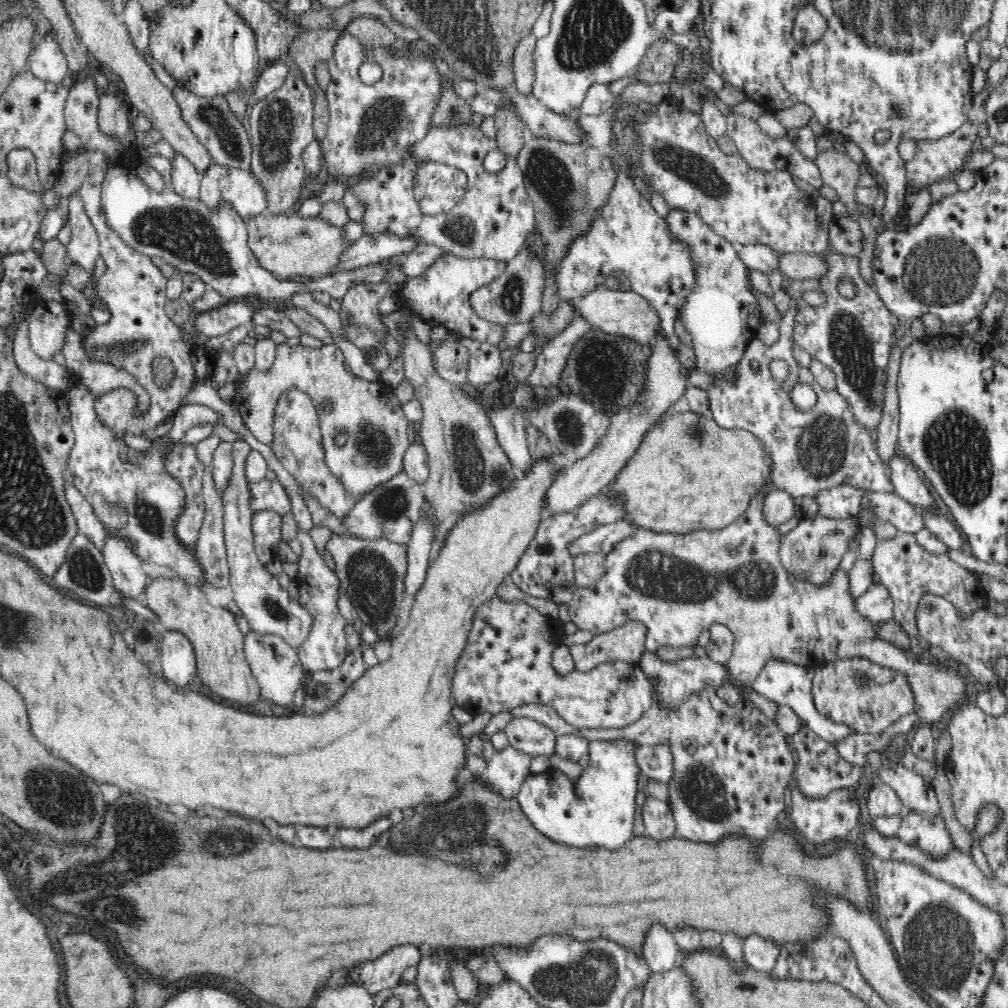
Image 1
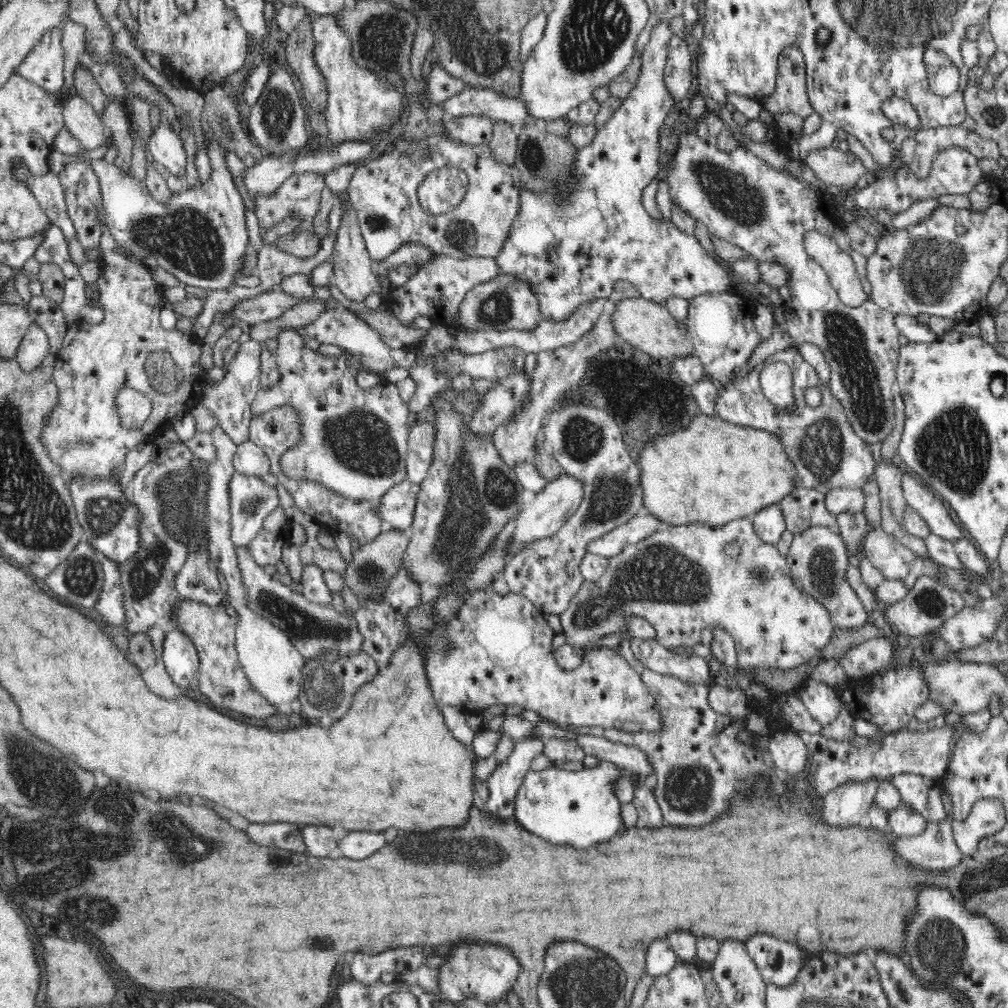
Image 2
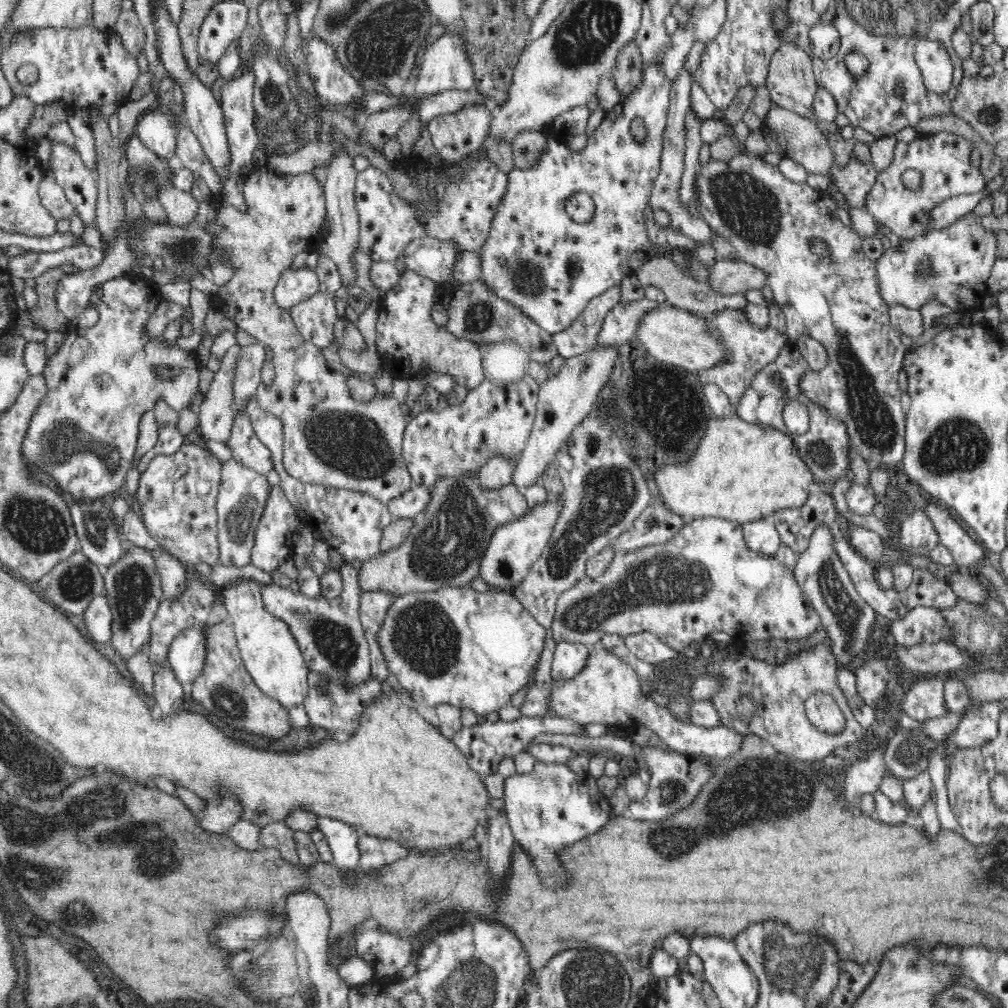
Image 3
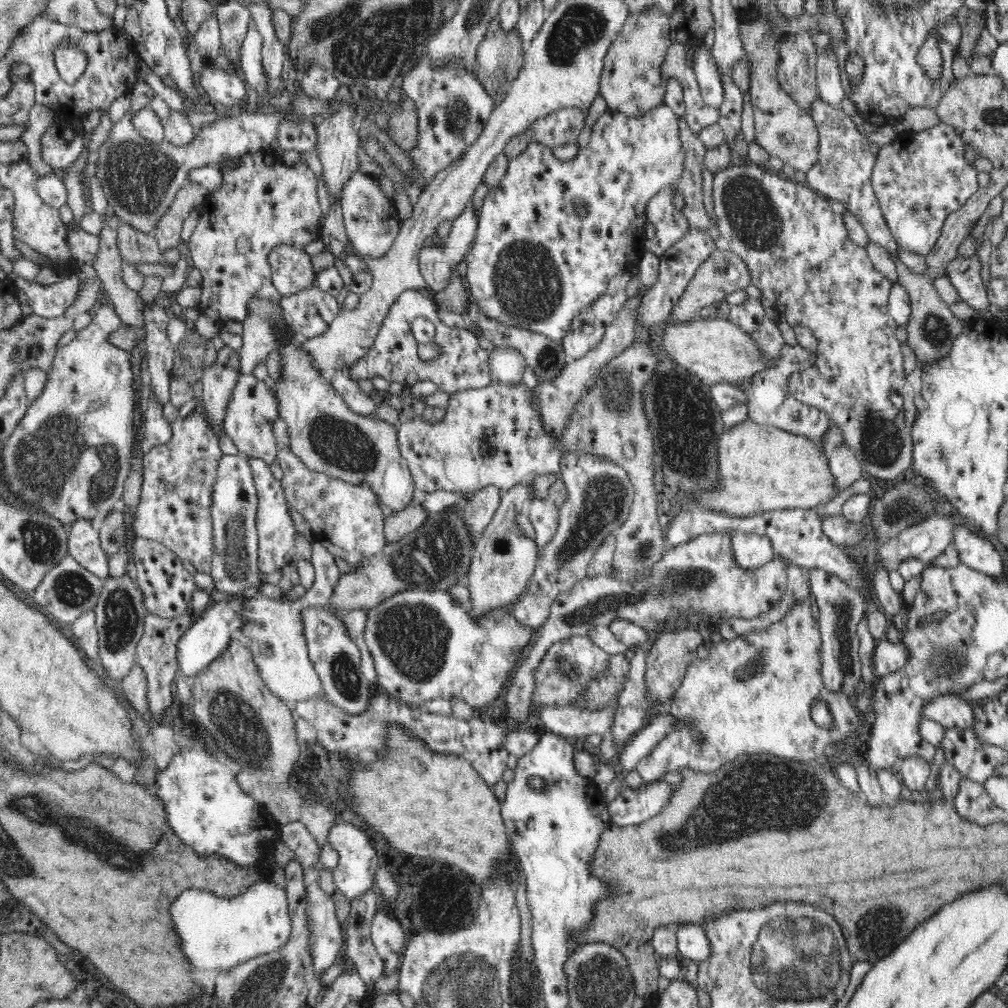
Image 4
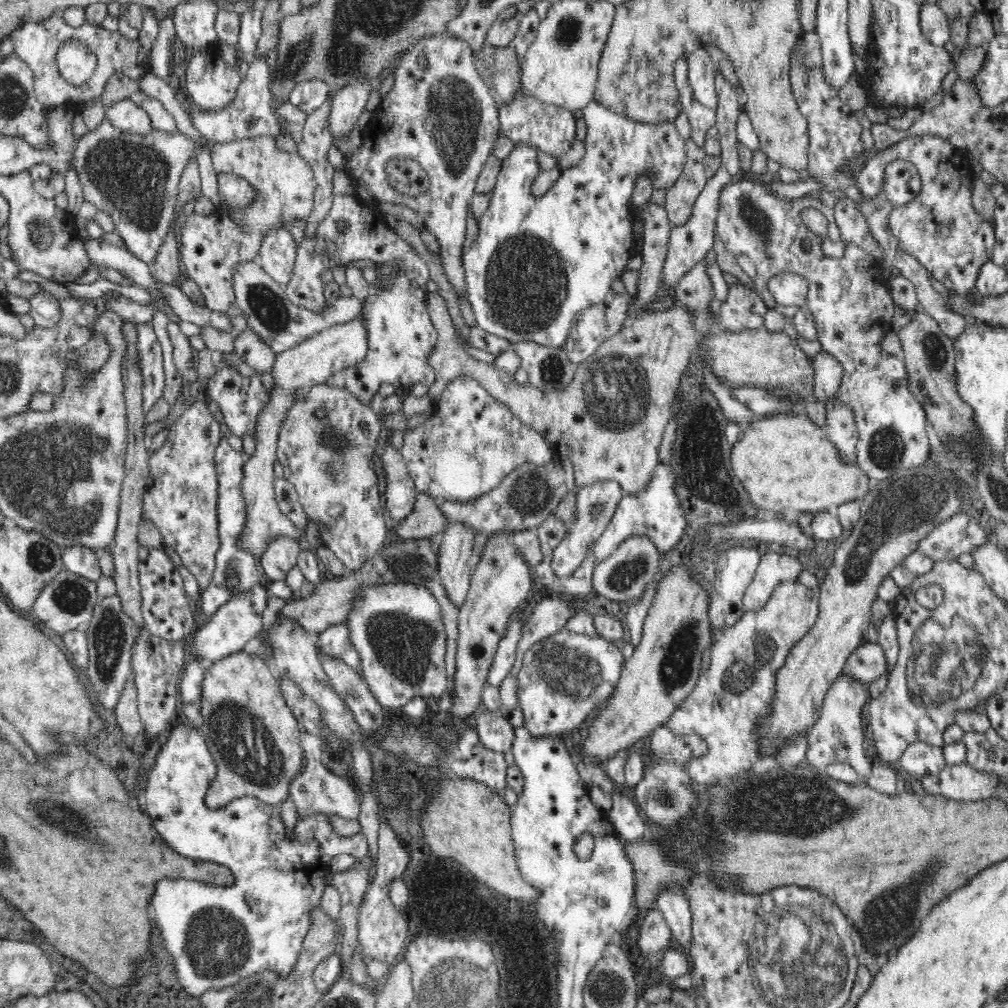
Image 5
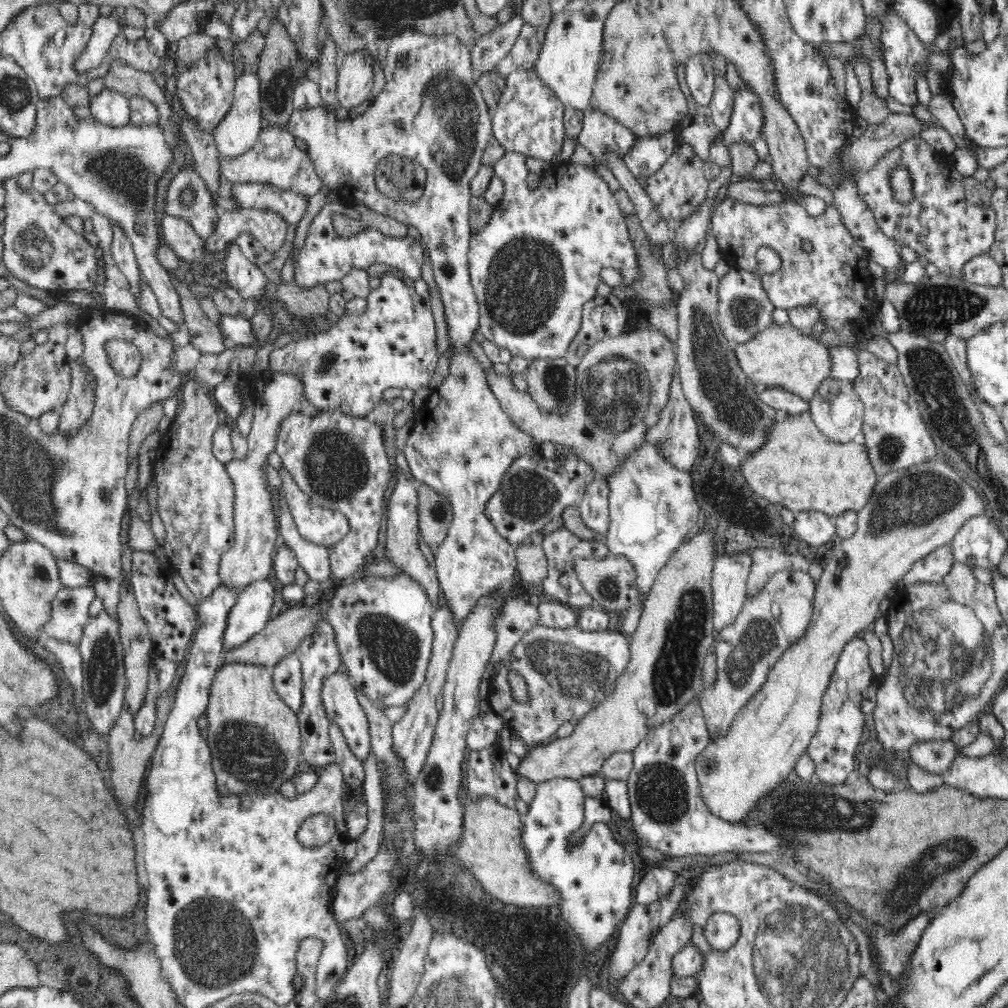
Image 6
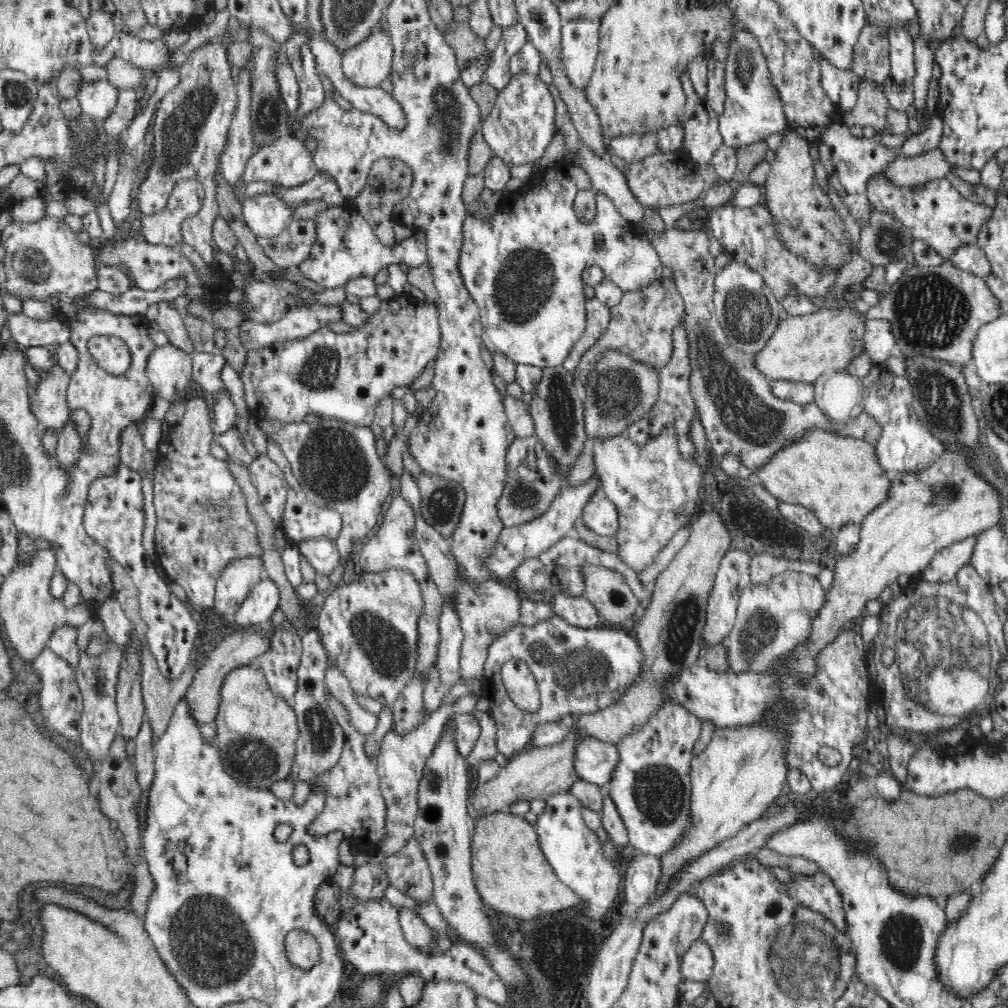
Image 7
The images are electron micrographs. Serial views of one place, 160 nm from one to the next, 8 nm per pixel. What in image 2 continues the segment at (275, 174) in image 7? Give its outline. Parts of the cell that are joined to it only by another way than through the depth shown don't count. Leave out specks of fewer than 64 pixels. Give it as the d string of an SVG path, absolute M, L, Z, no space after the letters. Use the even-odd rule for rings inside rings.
M314 172L293 174L289 176L274 194L256 194L252 200L255 202L255 214L262 232L270 230L276 223L282 222L285 218L299 216L303 220L300 227L293 231L312 230L313 218L320 208L322 190L325 187L325 175ZM285 329L276 339L278 350L275 358L280 380L268 391L258 391L251 402L251 418L282 405L290 405L298 413L301 440L280 458L282 472L290 478L316 481L350 499L380 501L391 486L407 478L405 460L413 415L400 397L398 388L383 381L374 389L362 389L357 384L354 365L348 357L324 356L306 348L306 338L296 329Z

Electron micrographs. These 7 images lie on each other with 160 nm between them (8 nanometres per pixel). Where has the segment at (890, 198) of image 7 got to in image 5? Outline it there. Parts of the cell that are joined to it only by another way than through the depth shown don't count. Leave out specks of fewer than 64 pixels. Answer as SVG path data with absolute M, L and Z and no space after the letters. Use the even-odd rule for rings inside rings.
M934 135L904 137L891 147L869 158L856 176L862 197L876 197L883 189L884 168L896 159L907 159L917 168L921 180L918 197L893 208L887 228L898 239L904 253L914 257L927 272L958 295L977 290L978 270L991 260L995 245L995 225L976 212L972 204L973 176L968 172L966 157L957 146Z

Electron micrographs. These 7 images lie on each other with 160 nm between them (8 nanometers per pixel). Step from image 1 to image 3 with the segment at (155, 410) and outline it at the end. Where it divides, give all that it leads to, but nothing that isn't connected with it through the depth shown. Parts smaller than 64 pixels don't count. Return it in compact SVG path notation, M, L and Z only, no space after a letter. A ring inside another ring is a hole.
M128 271L101 286L102 298L97 309L99 322L88 329L69 326L64 343L46 359L43 376L48 390L34 410L22 440L26 462L52 476L60 492L74 501L111 499L112 493L125 482L137 447L138 424L144 412L153 410L158 397L177 411L184 410L199 386L200 366L195 353L178 348L163 335L154 340L147 336L144 325L162 302L160 284Z

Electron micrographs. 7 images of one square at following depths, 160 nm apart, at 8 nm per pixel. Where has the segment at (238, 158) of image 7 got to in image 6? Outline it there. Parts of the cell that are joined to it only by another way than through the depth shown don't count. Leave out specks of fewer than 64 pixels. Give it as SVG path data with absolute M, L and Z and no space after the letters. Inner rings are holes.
M246 71L236 79L232 108L226 114L226 118L220 121L212 132L219 155L231 159L248 152L256 144L261 130L262 95L260 95L260 81L257 74Z

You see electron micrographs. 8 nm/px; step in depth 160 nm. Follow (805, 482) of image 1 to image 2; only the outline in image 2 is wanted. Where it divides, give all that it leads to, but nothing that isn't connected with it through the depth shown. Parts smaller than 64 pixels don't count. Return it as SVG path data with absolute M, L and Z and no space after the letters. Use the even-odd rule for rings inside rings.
M798 351L776 352L745 376L740 376L732 384L719 388L715 412L732 424L766 430L766 433L776 435L784 443L786 456L795 468L795 486L798 488L812 488L824 494L844 486L862 489L864 482L868 482L868 478L875 474L876 450L855 434L842 403L832 395L828 385L820 383L814 368L804 361ZM774 362L784 362L793 373L795 409L791 413L778 410L778 406L766 398L759 383L763 368ZM808 387L820 387L822 402L818 406L806 404L803 394L804 389Z

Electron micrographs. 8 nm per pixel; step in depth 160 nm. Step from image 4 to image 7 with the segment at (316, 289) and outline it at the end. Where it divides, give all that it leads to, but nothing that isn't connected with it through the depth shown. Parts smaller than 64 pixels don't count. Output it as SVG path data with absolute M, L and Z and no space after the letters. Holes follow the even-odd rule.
M343 206L328 207L319 212L315 218L317 226L316 240L308 256L297 266L305 277L314 280L322 286L322 289L332 289L346 284L354 277L374 277L384 266L399 264L406 268L416 268L427 262L427 246L424 242L417 240L414 236L401 242L394 242L390 246L382 244L382 241L374 234L370 223L356 209L346 209Z

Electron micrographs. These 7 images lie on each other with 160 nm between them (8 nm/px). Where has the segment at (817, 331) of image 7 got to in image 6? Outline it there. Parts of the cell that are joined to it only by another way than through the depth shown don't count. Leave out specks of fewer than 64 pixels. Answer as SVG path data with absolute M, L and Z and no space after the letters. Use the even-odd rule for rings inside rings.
M790 322L783 326L772 324L744 344L735 344L734 348L742 373L752 383L758 383L763 388L783 388L808 403L816 394L819 385L830 376L832 366L832 360L828 355L830 348L821 342L820 337L816 339L813 334L803 334Z

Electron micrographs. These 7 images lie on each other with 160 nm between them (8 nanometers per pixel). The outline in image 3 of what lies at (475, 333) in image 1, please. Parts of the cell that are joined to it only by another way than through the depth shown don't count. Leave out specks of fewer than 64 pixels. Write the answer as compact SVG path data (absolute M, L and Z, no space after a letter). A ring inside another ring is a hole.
M461 252L454 261L453 281L444 286L426 278L421 274L406 268L401 273L400 280L394 285L394 288L385 291L385 296L381 301L380 313L376 324L376 349L382 360L382 369L386 371L393 379L407 380L414 378L416 374L427 375L429 372L440 372L448 374L455 378L456 385L466 387L468 390L478 388L485 380L483 374L483 363L481 350L472 341L466 341L458 337L454 337L452 333L444 329L438 329L431 324L431 309L436 304L436 290L454 291L462 284L468 282L480 281L482 279L482 261L480 261L480 253Z

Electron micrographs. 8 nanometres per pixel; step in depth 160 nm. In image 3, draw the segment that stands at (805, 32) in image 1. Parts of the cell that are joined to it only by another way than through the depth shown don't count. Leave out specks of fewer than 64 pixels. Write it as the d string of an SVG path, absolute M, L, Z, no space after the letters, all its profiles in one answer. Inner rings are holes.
M790 42L779 45L778 50L770 58L768 76L766 76L765 84L769 90L772 103L776 103L776 105L794 113L798 113L800 116L814 120L818 128L825 134L839 132L833 120L832 122L815 120L813 108L818 84L815 81L811 56L798 45Z

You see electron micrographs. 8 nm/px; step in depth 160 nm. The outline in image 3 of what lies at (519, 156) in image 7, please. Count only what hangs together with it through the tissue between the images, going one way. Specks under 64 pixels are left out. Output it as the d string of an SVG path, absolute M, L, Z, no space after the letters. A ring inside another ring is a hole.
M587 106L572 108L548 123L546 132L550 138L565 142L574 135L586 132L586 123L590 113Z

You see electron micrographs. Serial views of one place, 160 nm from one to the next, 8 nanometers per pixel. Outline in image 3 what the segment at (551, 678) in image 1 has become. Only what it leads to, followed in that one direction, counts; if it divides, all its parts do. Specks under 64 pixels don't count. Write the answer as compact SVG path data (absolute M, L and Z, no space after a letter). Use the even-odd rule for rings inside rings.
M468 586L395 597L378 632L386 665L414 702L420 707L435 708L444 703L471 708L481 718L510 704L516 692L534 684L535 677L530 675L530 670L540 661L545 638L546 629L513 592L476 592ZM597 642L589 649L584 668L572 678L551 682L549 693L549 709L554 715L565 717L584 724L601 722L608 726L623 726L626 736L631 735L638 726L645 726L657 734L672 751L688 755L704 755L706 758L724 759L736 754L742 746L740 733L724 725L714 728L696 726L692 723L680 722L667 708L656 705L650 695L642 695L639 673L633 666L618 655L604 649Z

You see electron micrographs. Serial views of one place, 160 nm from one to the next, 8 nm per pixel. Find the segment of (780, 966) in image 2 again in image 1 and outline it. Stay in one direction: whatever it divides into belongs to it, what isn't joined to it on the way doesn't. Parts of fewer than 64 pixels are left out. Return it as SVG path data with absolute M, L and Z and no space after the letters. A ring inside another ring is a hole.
M757 934L743 939L743 953L747 964L762 973L770 973L776 966L779 943Z

